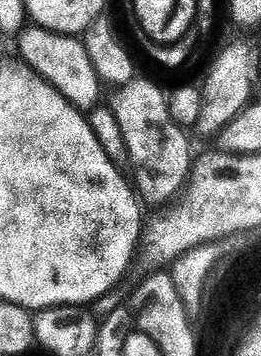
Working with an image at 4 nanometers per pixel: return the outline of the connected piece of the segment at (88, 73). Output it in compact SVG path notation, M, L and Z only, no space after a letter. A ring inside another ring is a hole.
M29 25L20 32L17 41L24 66L30 67L36 75L49 82L78 111L88 113L102 102L103 81L98 77L95 65L91 65L91 57L80 38L56 35L53 31L46 31L44 27Z

